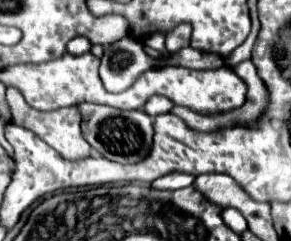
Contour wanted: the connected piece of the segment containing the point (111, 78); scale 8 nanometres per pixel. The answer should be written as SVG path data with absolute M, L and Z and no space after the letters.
M126 36L104 48L100 78L108 92L122 92L130 88L142 72L156 66L158 60L144 52L144 44Z

